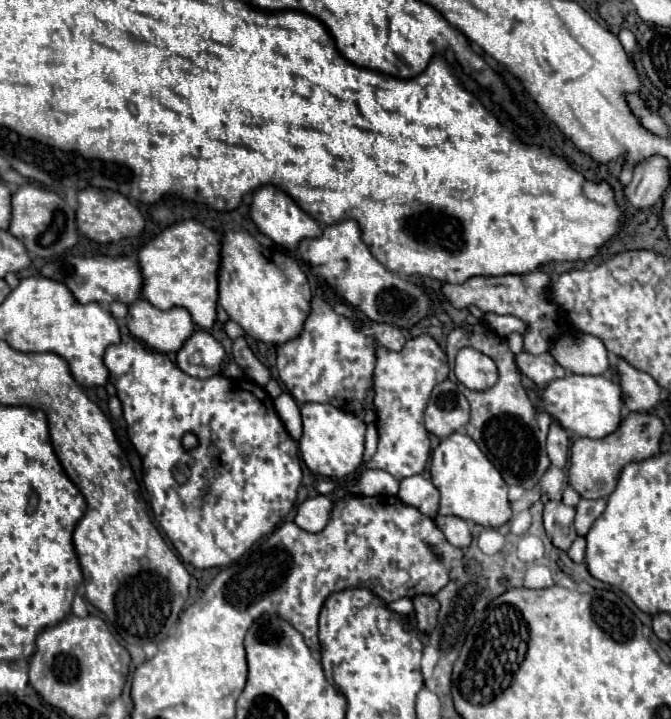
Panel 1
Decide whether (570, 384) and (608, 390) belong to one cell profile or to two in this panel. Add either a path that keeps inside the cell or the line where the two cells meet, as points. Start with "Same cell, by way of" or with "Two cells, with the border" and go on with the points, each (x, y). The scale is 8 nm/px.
Same cell, by way of (605, 396)

